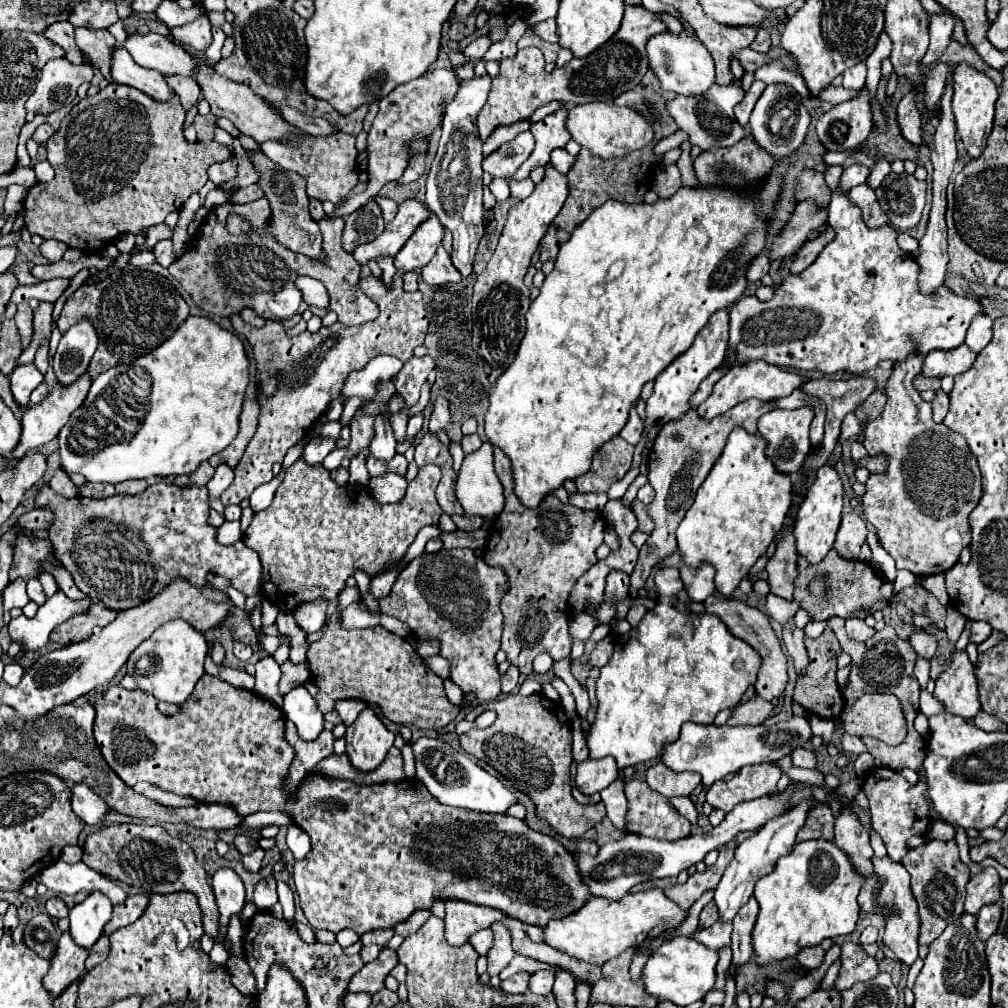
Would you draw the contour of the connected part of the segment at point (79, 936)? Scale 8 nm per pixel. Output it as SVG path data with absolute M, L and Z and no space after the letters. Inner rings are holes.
M98 891L90 893L80 905L74 905L68 913L68 931L72 941L82 949L90 949L98 941L104 925L110 921L112 907L114 905L110 903L110 899Z

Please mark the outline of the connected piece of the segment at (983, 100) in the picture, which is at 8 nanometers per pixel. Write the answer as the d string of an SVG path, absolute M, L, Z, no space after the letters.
M958 63L952 71L952 109L954 109L954 119L956 119L956 131L972 159L978 159L986 147L986 137L992 131L992 121L994 121L994 103L998 99L998 89L990 77L984 73L976 71L968 63Z

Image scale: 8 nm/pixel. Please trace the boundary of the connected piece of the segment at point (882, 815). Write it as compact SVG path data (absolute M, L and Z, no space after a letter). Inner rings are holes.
M876 767L866 777L862 791L870 801L872 827L882 837L888 849L888 857L892 861L900 861L902 855L906 855L906 839L910 839L912 835L926 835L930 827L928 803L924 799L924 783L918 781L918 785L910 785L900 773L890 771L886 767Z

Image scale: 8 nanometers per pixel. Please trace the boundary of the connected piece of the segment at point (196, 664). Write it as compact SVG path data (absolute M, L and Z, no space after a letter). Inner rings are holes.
M176 619L158 627L140 647L128 657L128 673L138 681L138 687L152 693L158 701L180 705L194 691L196 681L204 675L204 659L208 655L208 645L202 633L190 627L186 621ZM140 659L152 659L156 665L136 665Z

